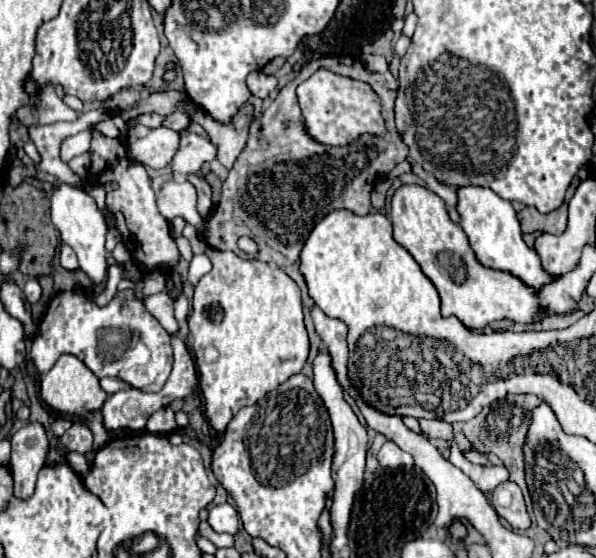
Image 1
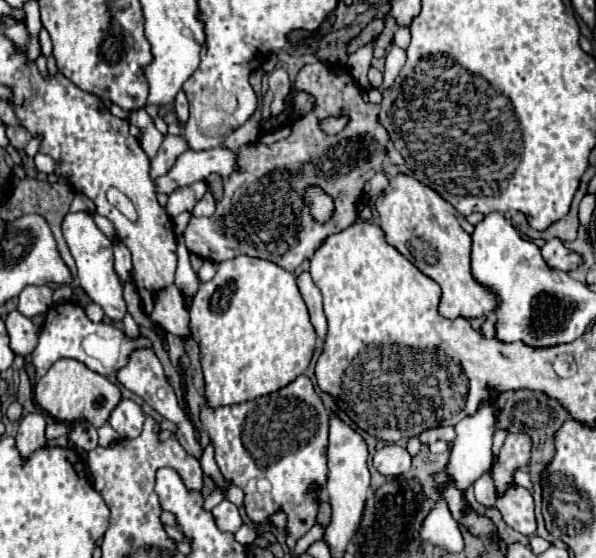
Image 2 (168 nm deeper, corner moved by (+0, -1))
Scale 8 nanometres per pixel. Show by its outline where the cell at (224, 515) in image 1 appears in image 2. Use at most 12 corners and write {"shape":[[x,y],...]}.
{"shape":[[228,499],[212,509],[220,531],[236,533],[242,525],[238,507]]}

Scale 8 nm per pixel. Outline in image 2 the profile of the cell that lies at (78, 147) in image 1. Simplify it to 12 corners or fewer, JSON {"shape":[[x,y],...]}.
{"shape":[[38,153],[34,157],[38,171],[46,175],[54,173],[58,161]]}

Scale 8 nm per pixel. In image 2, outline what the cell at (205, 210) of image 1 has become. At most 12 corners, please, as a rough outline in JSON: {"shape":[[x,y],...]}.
{"shape":[[206,191],[200,203],[196,203],[192,215],[212,215],[212,193]]}

